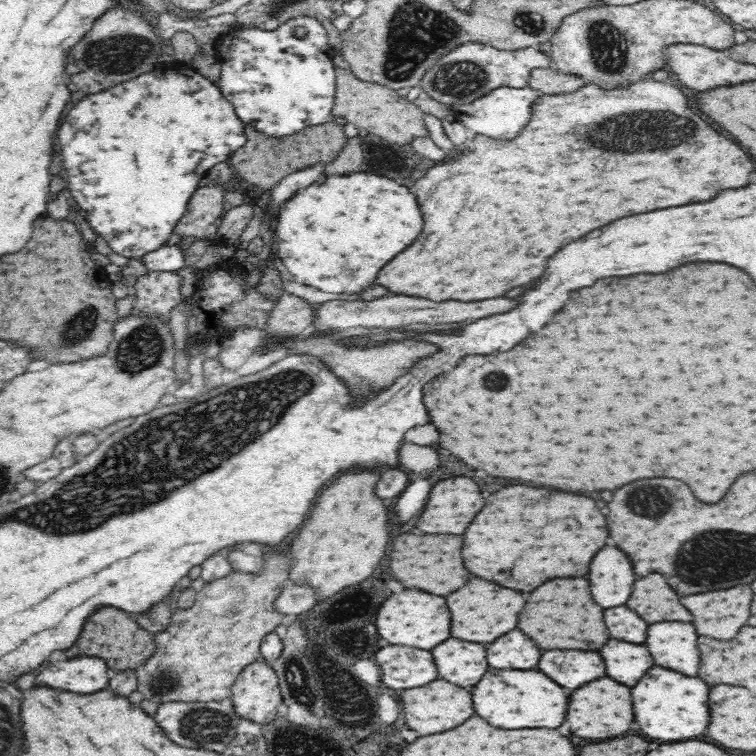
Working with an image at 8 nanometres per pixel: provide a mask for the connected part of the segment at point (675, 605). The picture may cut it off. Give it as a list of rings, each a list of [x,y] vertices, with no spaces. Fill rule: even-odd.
[[[648,574],[638,578],[628,606],[636,610],[648,624],[662,620],[690,622],[692,614],[680,604],[678,594],[666,584],[662,574]]]

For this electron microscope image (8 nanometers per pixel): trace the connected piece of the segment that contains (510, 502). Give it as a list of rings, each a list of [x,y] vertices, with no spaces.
[[[504,486],[498,496],[490,498],[488,504],[480,514],[476,514],[476,520],[468,526],[464,532],[464,546],[462,546],[462,558],[466,568],[488,580],[496,582],[504,588],[512,590],[534,590],[536,586],[544,584],[546,580],[552,578],[578,578],[588,574],[590,560],[594,554],[606,544],[608,530],[606,530],[606,520],[598,506],[578,494],[566,494],[566,492],[556,492],[556,490],[544,490],[544,488],[532,488],[532,486]]]

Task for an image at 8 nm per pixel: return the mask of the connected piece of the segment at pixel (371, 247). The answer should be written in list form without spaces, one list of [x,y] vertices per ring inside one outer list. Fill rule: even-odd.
[[[334,176],[300,190],[278,216],[280,260],[294,282],[326,294],[358,294],[374,286],[380,270],[422,232],[422,214],[408,188],[372,176]]]

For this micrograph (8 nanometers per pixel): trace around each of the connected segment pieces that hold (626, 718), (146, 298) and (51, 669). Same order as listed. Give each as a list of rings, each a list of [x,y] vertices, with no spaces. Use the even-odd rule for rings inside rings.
[[[598,678],[594,682],[588,682],[572,692],[566,712],[566,722],[570,726],[570,732],[578,738],[610,738],[620,736],[626,730],[630,730],[632,722],[632,702],[630,702],[630,688],[620,686],[612,678]]]
[[[176,271],[154,272],[137,278],[133,286],[135,300],[132,310],[162,314],[170,319],[170,311],[182,300],[182,276]]]
[[[100,658],[52,662],[38,678],[36,686],[74,694],[96,694],[108,687],[108,668]]]

